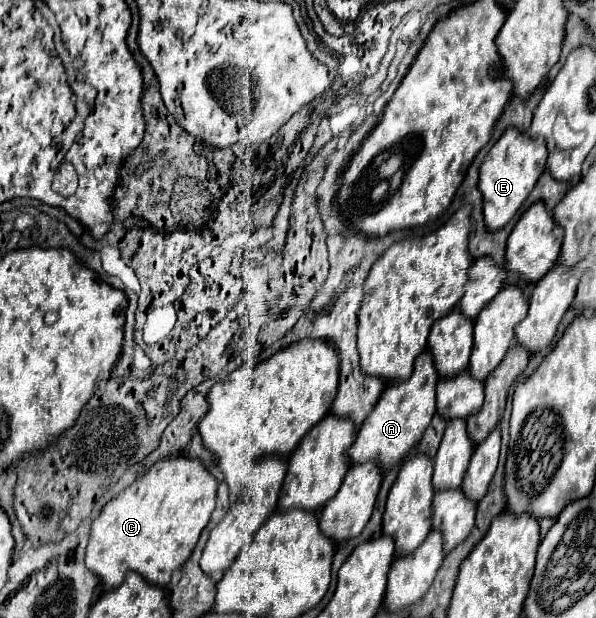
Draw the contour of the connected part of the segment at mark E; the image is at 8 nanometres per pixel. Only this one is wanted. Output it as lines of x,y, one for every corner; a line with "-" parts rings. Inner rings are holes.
509,127
489,149
479,169
479,191
483,195
483,215
489,231
499,231
513,219
513,215
519,211
523,201
533,191
537,179
545,171
545,161
545,141
533,141
529,135
517,131
515,127

